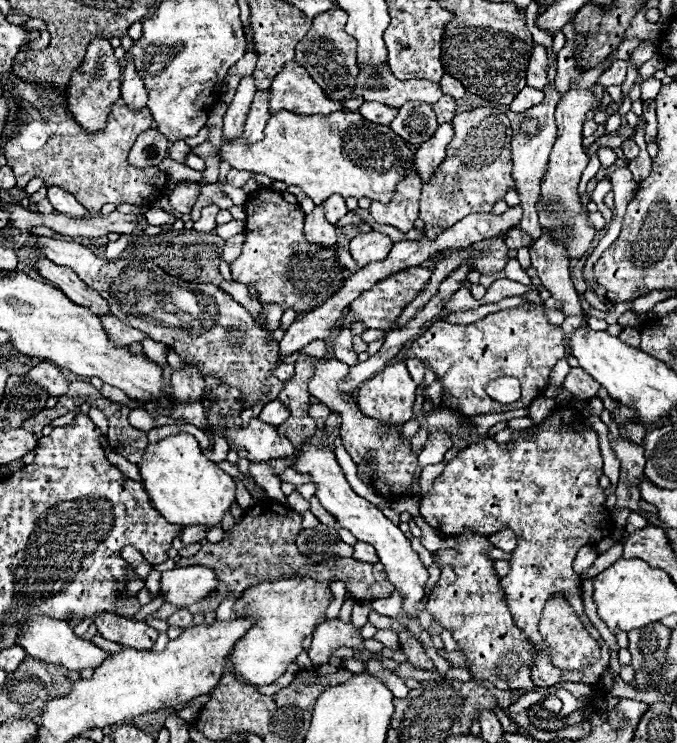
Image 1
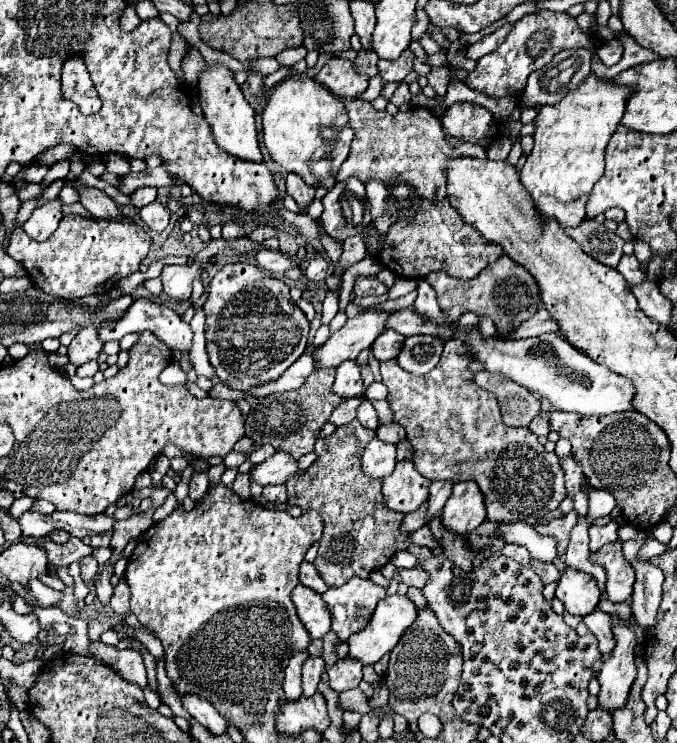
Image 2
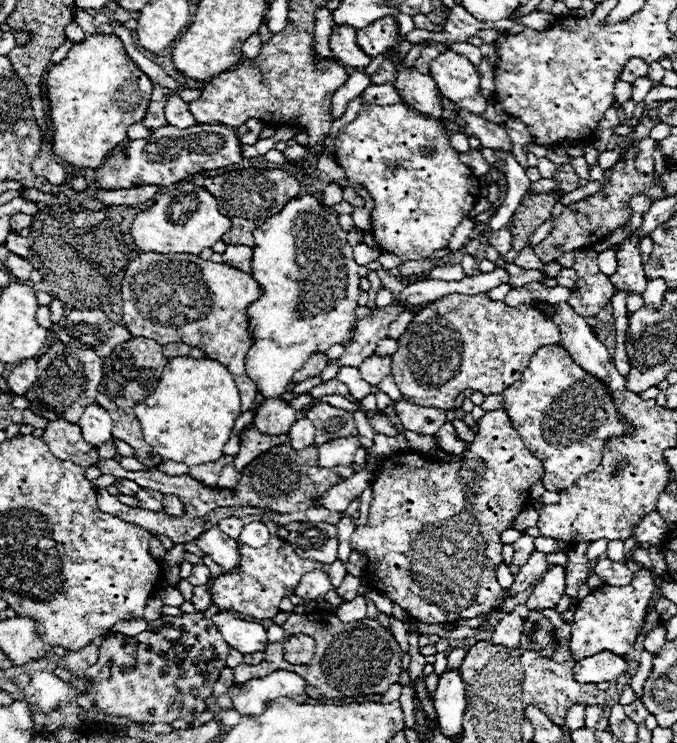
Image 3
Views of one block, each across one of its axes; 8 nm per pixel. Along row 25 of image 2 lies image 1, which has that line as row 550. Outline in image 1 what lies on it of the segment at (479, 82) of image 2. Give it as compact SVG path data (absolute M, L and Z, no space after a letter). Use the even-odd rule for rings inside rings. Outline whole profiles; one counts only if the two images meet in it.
M556 406L552 414L536 426L534 442L518 438L504 444L496 444L494 440L472 444L472 448L466 448L444 466L444 472L434 480L430 492L420 500L424 520L448 536L464 532L464 528L482 536L502 532L504 528L512 528L518 534L510 574L500 578L500 586L506 592L514 624L536 646L538 658L534 658L532 682L540 688L558 682L596 684L610 660L606 640L585 614L580 600L582 582L572 570L580 546L596 544L614 530L610 512L604 508L606 494L598 486L600 474L598 434L584 426L580 412L568 406ZM538 488L542 488L542 492L538 492ZM556 592L566 594L584 628L588 628L600 644L600 660L584 670L568 672L554 668L548 656L544 656L544 640L538 634L538 622L546 600Z

